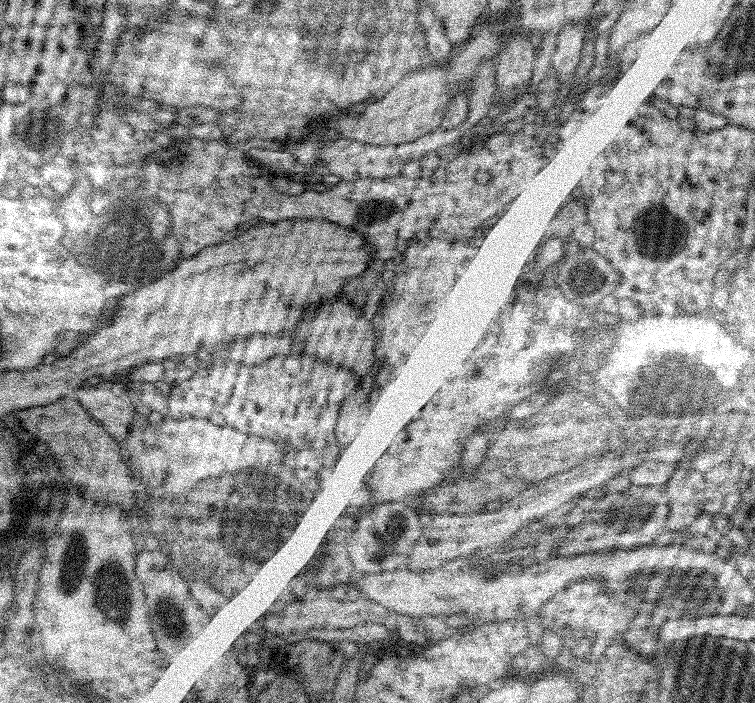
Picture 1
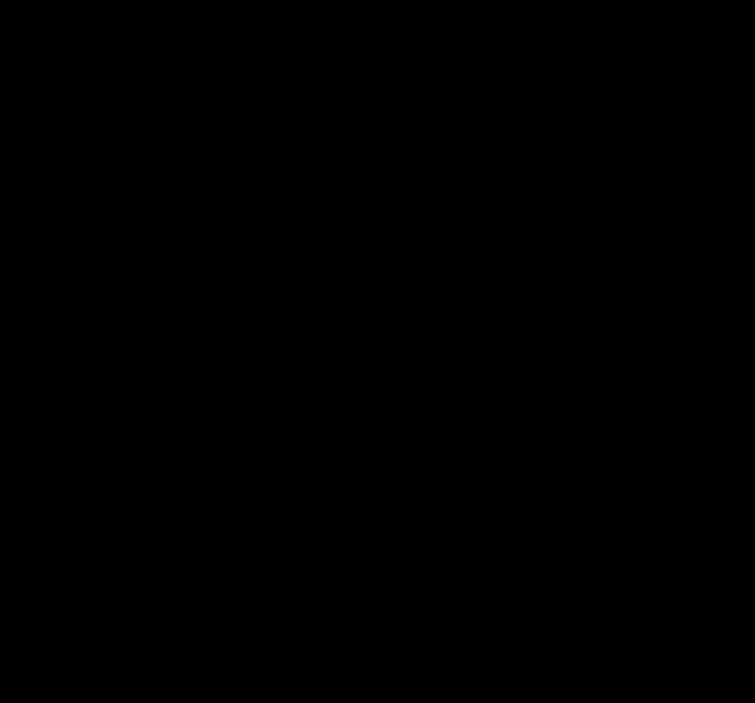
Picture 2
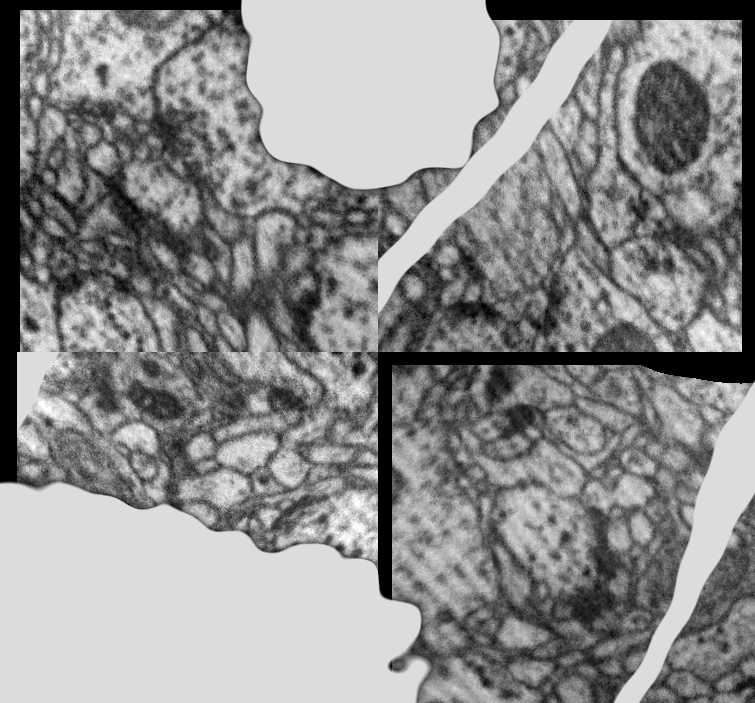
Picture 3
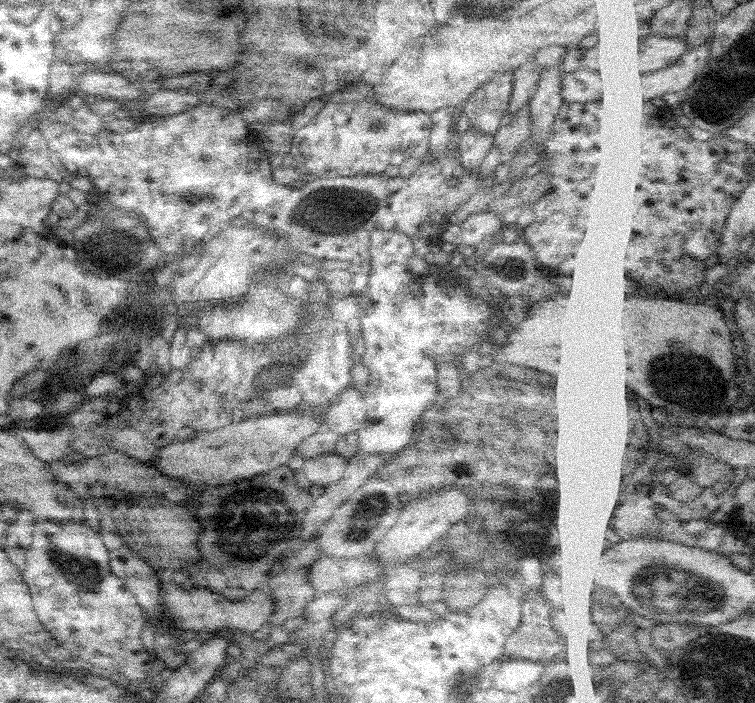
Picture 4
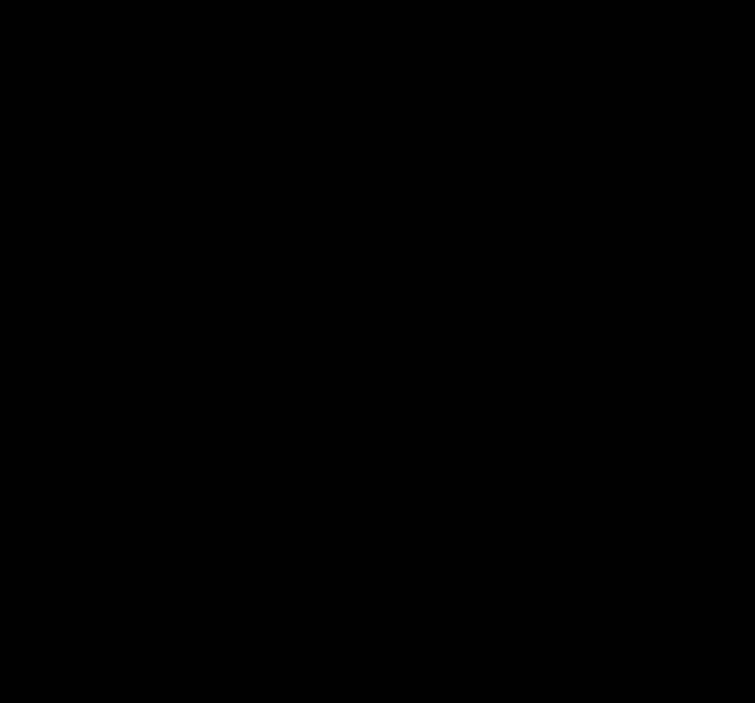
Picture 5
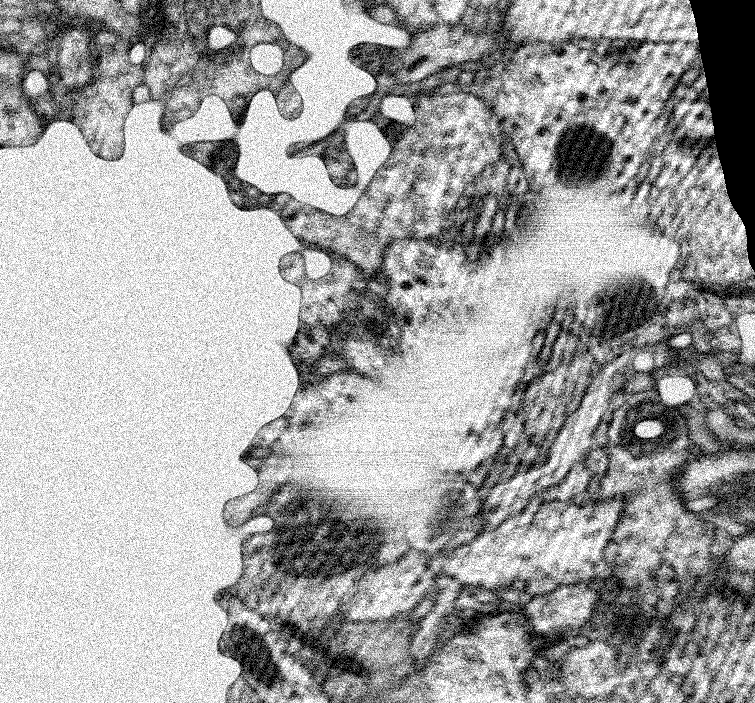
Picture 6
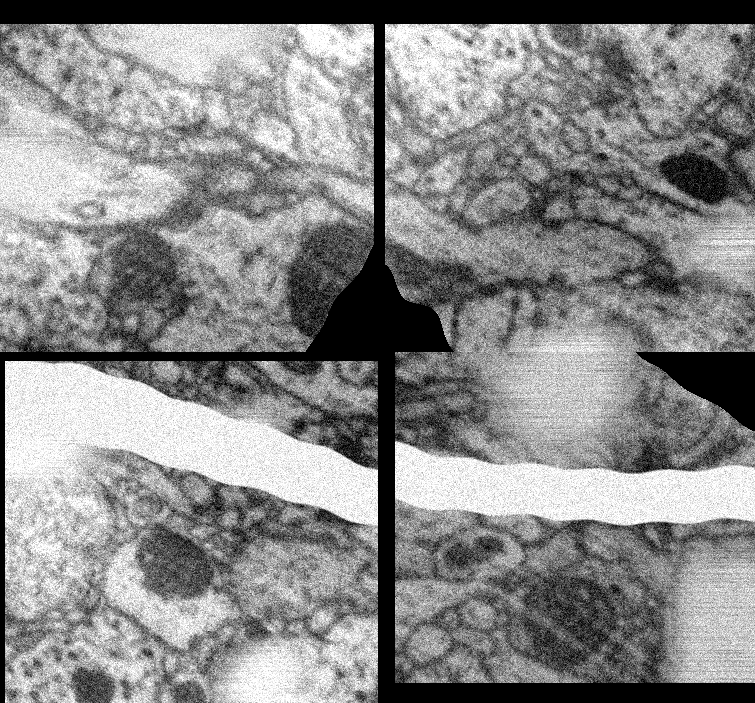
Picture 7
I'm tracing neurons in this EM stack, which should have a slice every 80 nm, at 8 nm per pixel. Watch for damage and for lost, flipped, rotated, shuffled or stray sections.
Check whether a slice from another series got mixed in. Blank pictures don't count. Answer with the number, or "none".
3

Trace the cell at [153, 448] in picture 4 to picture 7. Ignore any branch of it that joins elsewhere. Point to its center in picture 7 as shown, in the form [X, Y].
[217, 117]

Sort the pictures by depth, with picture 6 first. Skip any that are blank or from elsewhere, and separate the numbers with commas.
6, 1, 7, 4

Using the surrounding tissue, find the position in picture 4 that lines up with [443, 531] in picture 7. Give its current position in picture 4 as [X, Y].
[409, 510]

